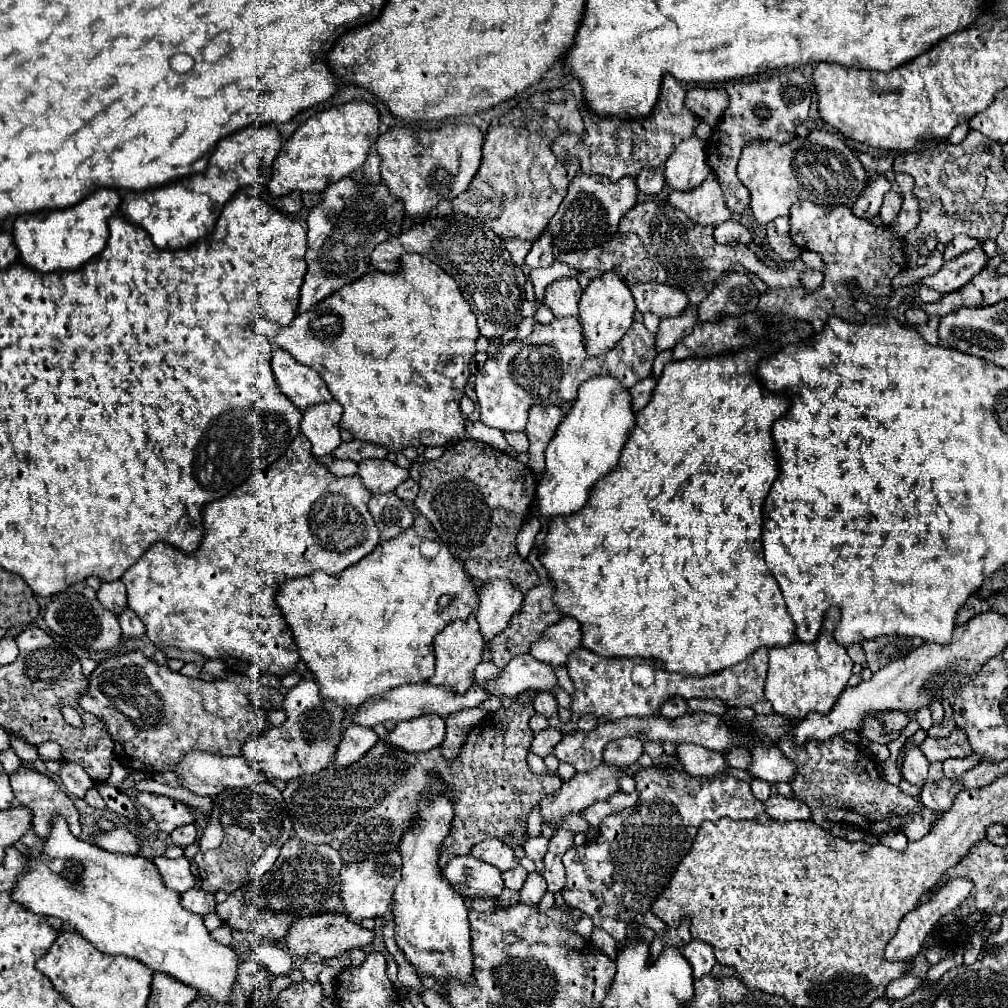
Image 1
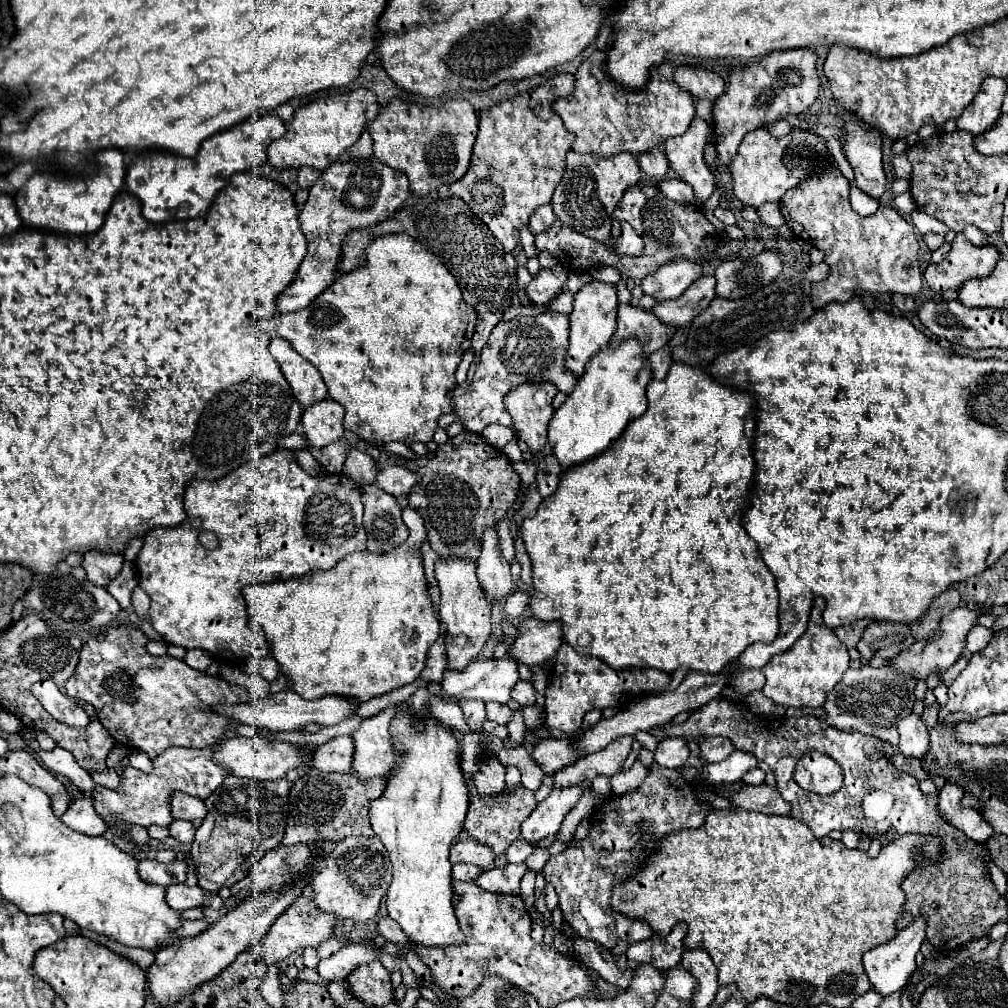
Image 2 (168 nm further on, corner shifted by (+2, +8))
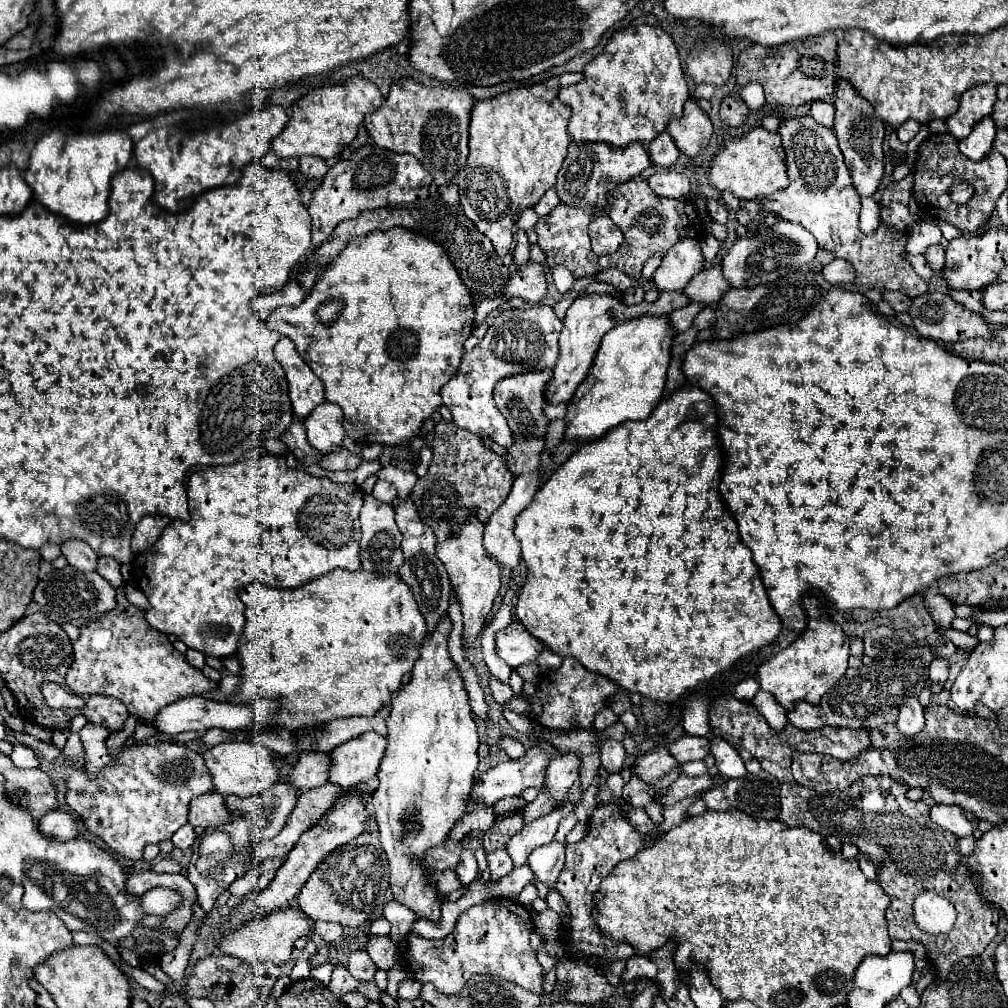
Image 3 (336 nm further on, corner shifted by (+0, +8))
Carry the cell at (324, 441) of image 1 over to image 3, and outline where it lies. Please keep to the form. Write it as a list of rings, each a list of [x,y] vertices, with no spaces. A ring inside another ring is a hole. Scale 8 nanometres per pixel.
[[[320,403],[306,419],[304,419],[308,443],[320,453],[336,453],[342,449],[344,427],[342,427],[342,411],[338,405]]]

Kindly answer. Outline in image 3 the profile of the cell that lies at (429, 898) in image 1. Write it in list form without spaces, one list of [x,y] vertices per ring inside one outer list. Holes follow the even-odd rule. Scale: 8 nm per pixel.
[[[444,615],[436,629],[426,635],[410,683],[392,701],[392,713],[390,719],[386,721],[388,725],[386,757],[382,759],[378,771],[378,789],[372,795],[372,815],[378,823],[380,843],[388,855],[390,885],[394,891],[394,899],[404,903],[416,915],[430,917],[432,921],[438,921],[440,913],[440,903],[436,899],[438,891],[424,881],[424,875],[428,871],[424,871],[422,865],[418,865],[418,857],[422,857],[426,849],[446,843],[448,831],[466,813],[466,789],[470,789],[470,781],[474,781],[480,745],[474,713],[468,703],[468,691],[464,689],[464,679],[448,655],[450,631],[452,621],[448,615]]]

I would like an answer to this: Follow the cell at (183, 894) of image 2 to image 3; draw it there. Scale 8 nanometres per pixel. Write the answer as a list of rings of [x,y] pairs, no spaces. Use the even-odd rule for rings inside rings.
[[[156,887],[156,889],[150,889],[142,895],[142,909],[144,913],[148,915],[168,915],[170,911],[174,911],[178,905],[180,905],[182,897],[178,893],[174,893],[172,889],[166,889],[166,887]]]

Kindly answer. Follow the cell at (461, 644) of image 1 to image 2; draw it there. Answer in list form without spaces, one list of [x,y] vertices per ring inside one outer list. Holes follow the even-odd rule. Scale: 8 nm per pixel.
[[[440,559],[436,565],[436,579],[440,589],[440,605],[438,613],[442,625],[446,629],[446,659],[450,671],[462,671],[470,665],[472,659],[480,653],[482,645],[488,641],[492,625],[490,625],[490,607],[484,591],[476,579],[476,565],[472,561],[456,561],[456,559]]]

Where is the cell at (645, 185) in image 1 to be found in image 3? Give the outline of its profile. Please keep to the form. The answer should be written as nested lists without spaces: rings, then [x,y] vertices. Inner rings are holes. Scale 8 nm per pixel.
[[[666,131],[660,133],[660,135],[648,145],[648,153],[650,153],[652,163],[654,163],[656,167],[662,167],[662,169],[674,165],[676,159],[678,159],[678,155],[680,155],[680,151],[678,151],[674,139],[672,139],[670,133],[666,133]]]

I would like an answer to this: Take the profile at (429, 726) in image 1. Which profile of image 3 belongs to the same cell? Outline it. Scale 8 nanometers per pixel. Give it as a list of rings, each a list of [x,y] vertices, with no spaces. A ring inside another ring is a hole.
[[[368,731],[348,743],[338,745],[328,753],[328,759],[330,759],[328,781],[338,787],[354,787],[358,783],[370,783],[378,773],[378,761],[382,759],[384,751],[386,751],[386,739],[376,735],[374,731]]]

